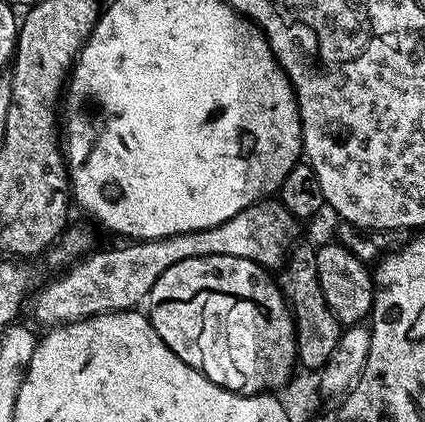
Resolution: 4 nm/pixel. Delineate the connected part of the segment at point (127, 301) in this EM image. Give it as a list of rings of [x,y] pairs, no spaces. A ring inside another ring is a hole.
[[[265,199],[238,211],[234,219],[226,219],[226,223],[218,223],[218,227],[186,231],[182,235],[170,235],[153,241],[120,243],[117,249],[104,249],[101,253],[93,251],[69,264],[65,268],[68,270],[61,277],[35,290],[31,298],[32,313],[38,324],[55,327],[103,313],[135,310],[139,306],[136,304],[139,301],[141,304],[147,298],[159,277],[168,268],[174,267],[174,263],[182,263],[182,259],[234,255],[265,267],[279,266],[285,260],[290,246],[297,240],[296,225],[297,218],[292,217],[279,200]]]

